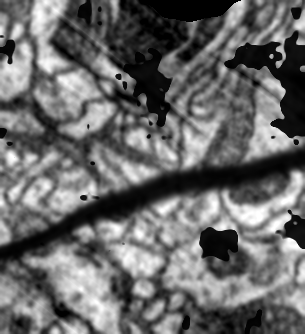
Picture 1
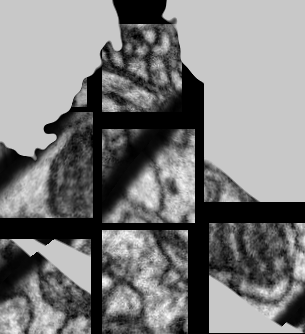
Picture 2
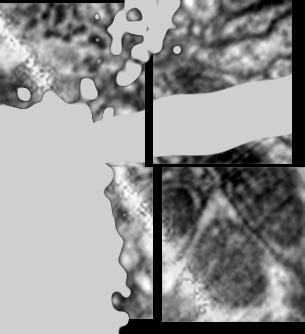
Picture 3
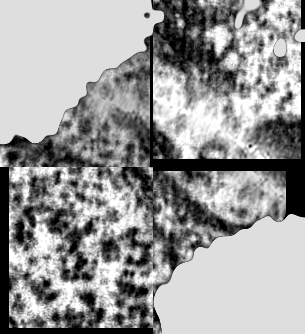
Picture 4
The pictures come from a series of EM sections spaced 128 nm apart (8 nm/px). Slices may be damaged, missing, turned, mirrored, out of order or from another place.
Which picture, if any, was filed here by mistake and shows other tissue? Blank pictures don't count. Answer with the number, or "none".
4

